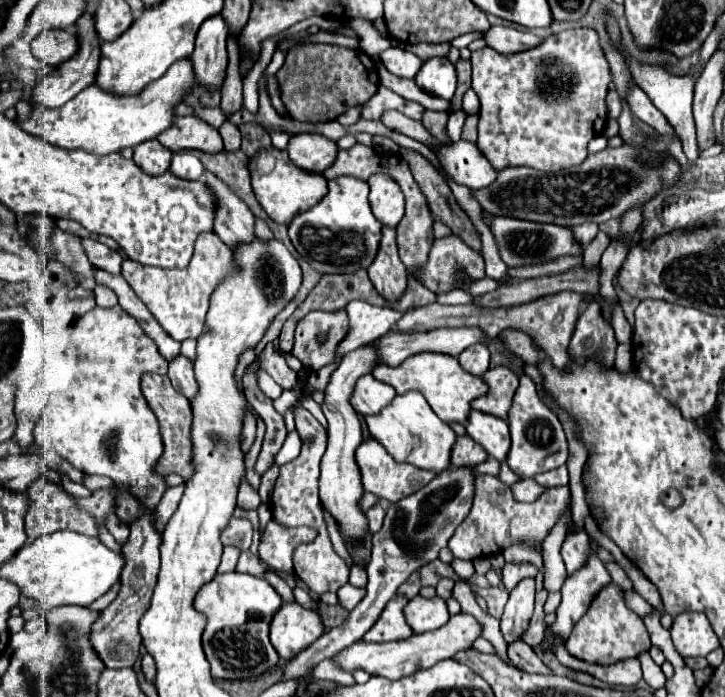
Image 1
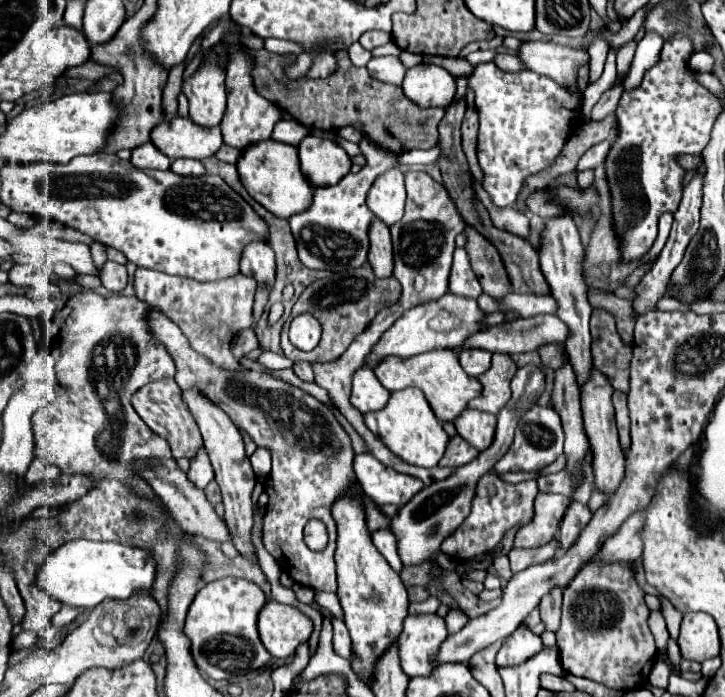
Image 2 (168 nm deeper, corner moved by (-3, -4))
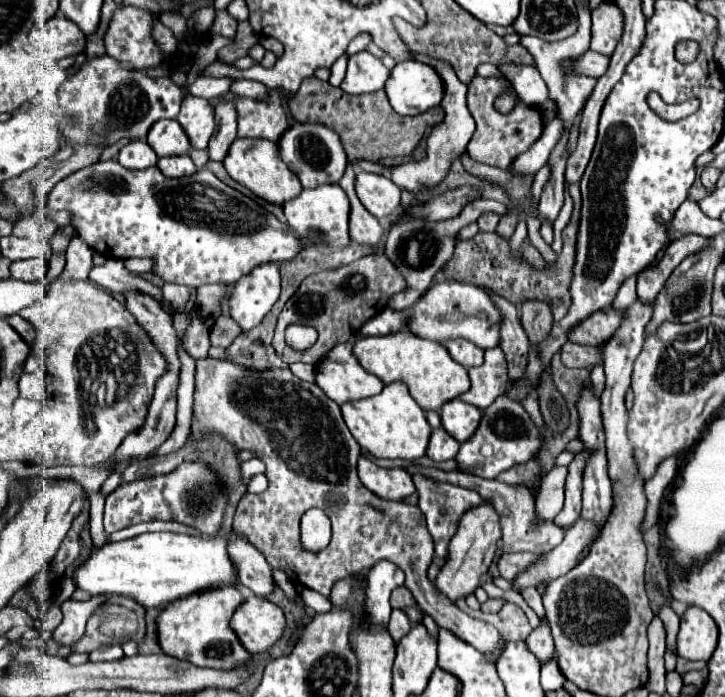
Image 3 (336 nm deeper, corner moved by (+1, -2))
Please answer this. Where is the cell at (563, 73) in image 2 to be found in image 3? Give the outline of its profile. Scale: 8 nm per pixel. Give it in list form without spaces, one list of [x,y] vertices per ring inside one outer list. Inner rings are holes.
[[[589,50],[589,52],[585,52],[585,54],[577,60],[575,66],[577,66],[579,74],[599,79],[607,72],[609,58],[603,56],[603,54],[595,54],[593,50]]]

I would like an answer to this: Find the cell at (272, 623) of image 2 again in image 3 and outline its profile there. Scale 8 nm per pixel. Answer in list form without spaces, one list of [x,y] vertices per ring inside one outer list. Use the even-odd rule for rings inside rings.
[[[249,596],[235,610],[231,628],[247,652],[261,654],[267,652],[283,636],[287,622],[279,606],[265,598]]]

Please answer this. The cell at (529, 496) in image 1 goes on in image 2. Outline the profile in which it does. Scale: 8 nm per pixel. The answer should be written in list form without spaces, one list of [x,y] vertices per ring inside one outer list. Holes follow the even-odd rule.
[[[539,492],[535,498],[535,520],[527,526],[521,528],[513,540],[513,548],[539,548],[547,542],[551,542],[555,530],[557,530],[557,522],[563,516],[567,508],[567,496],[559,496],[559,494],[547,494],[547,492]]]

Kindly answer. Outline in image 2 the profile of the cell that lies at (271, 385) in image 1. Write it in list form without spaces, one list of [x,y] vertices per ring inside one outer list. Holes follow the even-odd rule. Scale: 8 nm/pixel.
[[[137,268],[135,272],[135,296],[151,306],[155,306],[159,312],[167,314],[169,320],[173,320],[181,332],[187,336],[191,348],[195,348],[199,354],[207,356],[211,364],[219,364],[219,368],[227,368],[229,372],[241,372],[245,370],[231,354],[229,342],[233,334],[237,334],[243,328],[251,328],[251,310],[253,310],[253,298],[255,298],[255,280],[251,276],[231,276],[227,280],[213,280],[213,282],[195,282],[191,278],[181,276],[169,276],[163,272]]]

